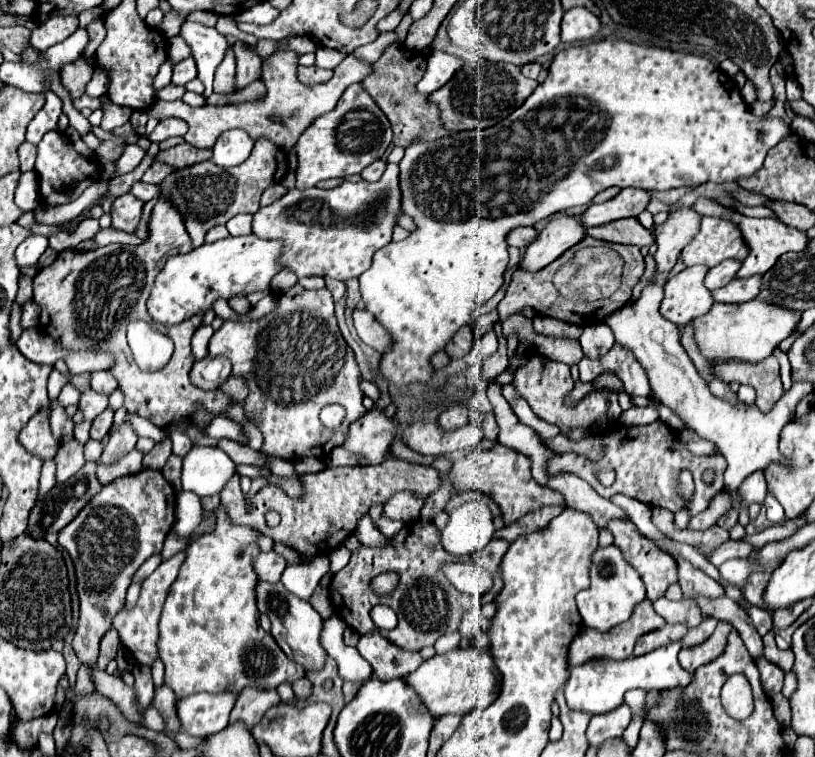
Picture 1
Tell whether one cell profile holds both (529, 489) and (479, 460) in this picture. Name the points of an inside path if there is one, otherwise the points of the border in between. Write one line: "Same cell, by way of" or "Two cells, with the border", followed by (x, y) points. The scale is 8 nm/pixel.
Same cell, by way of (495, 456)

